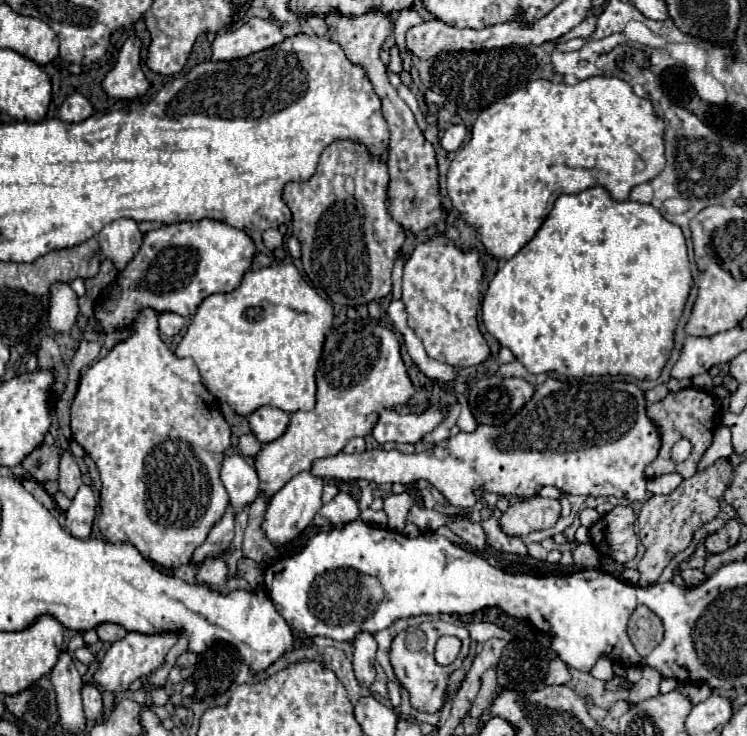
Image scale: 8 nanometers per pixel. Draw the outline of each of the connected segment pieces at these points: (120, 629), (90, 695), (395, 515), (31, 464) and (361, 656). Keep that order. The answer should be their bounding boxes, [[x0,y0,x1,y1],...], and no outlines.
[[96,622,126,642],[82,684,104,720],[384,494,414,532],[22,434,60,484],[352,632,378,686]]

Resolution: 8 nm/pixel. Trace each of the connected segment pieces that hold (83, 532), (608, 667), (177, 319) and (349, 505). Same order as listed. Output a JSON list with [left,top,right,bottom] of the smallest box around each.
[[66,486,96,538],[592,658,614,680],[160,314,184,338],[314,492,360,528]]

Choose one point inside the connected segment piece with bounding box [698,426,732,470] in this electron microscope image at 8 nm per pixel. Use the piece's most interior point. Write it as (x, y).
(721, 448)

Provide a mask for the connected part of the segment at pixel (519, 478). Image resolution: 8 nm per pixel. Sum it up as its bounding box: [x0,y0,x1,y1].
[310,378,660,508]

